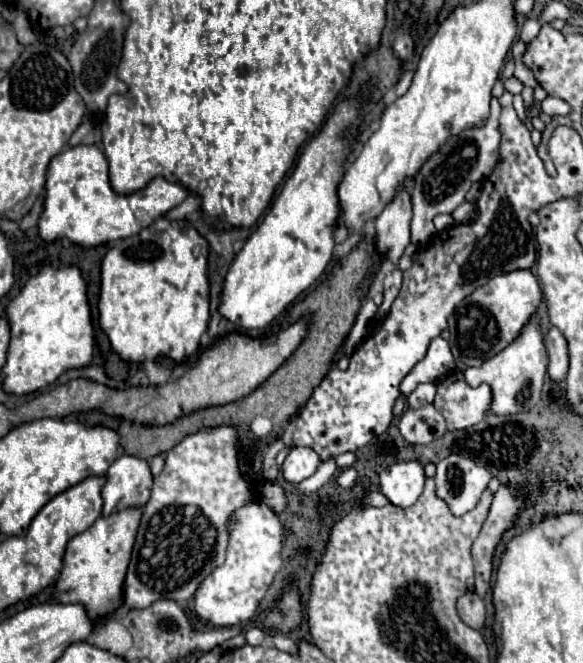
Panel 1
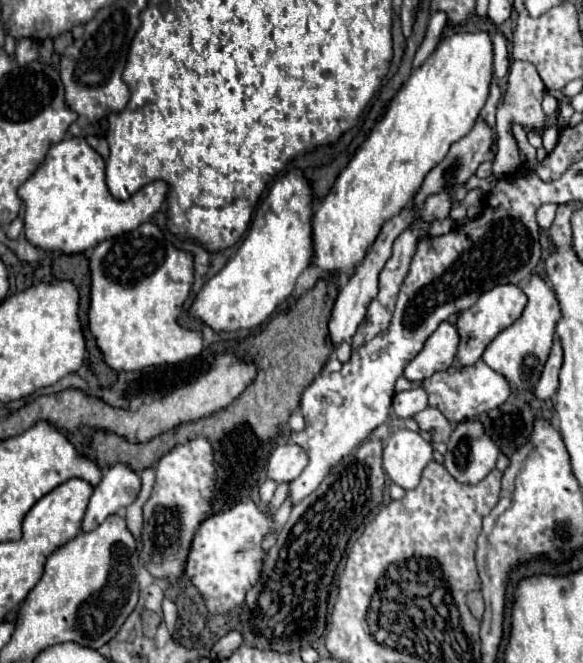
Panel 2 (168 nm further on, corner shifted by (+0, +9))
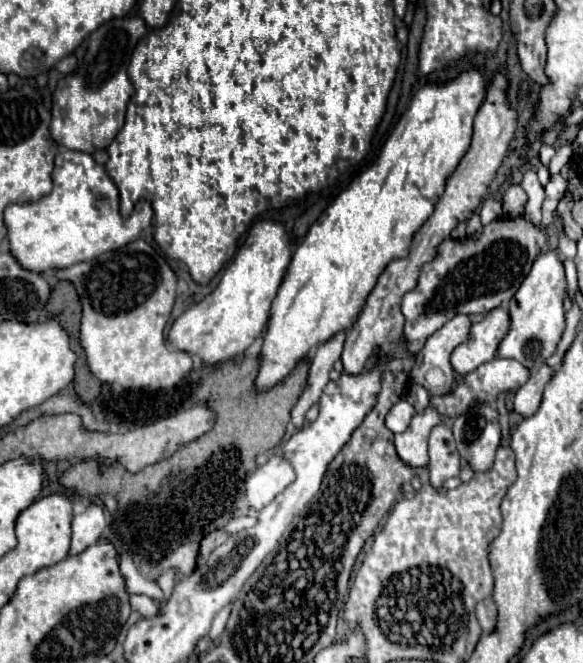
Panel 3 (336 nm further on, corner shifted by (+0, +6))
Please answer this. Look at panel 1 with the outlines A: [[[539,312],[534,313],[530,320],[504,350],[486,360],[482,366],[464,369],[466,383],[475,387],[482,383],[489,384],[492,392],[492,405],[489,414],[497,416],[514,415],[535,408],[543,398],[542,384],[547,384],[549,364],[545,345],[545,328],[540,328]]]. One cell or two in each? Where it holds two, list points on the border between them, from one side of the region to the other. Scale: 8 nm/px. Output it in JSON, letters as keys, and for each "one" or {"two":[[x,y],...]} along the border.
{"A":"one"}

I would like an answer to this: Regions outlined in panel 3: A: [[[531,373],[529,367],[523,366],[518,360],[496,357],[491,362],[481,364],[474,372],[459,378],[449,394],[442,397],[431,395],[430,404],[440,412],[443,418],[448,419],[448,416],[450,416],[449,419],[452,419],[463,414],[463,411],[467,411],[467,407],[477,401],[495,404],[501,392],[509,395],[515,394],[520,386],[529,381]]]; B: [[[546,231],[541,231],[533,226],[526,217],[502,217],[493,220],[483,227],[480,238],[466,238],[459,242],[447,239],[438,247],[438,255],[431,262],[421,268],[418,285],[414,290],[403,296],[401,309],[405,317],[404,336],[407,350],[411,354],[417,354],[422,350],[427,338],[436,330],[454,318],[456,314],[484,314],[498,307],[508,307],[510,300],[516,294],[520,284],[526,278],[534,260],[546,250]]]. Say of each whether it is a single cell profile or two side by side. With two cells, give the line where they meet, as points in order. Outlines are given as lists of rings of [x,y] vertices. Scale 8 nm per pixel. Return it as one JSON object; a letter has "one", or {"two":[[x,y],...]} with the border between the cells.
{"A":"one","B":"one"}

